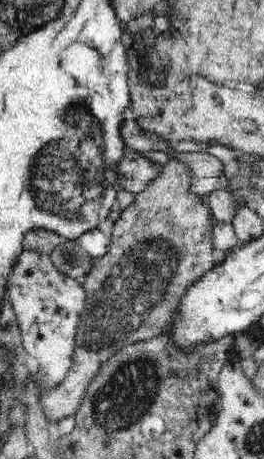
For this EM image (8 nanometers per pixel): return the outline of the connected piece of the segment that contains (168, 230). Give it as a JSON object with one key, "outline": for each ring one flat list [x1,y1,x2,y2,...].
{"outline":[[171,161,163,165,159,177,148,183,148,186,135,195,134,202,127,208,119,210,110,226,109,250,101,257,93,258,93,267,81,278,85,288,85,303,82,306,74,338,73,358,66,371,61,385,41,399,40,411,45,409,49,419,60,421,67,415,76,415,79,411,85,392,100,371,101,364,121,348,147,341,161,335,162,327,170,319,172,311,178,305,178,299,193,285,199,277,213,267,212,229,214,218,203,199,198,194,189,192,192,177,191,169,182,161]]}

